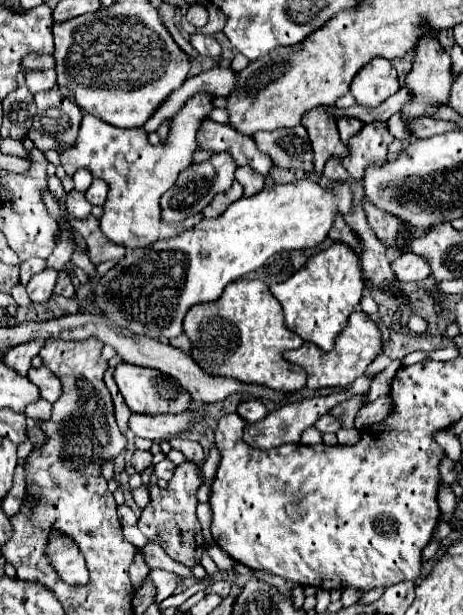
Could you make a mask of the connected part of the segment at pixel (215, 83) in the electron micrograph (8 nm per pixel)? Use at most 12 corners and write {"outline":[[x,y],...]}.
{"outline":[[214,66],[188,78],[144,124],[154,132],[196,92],[228,96],[238,74]]}

